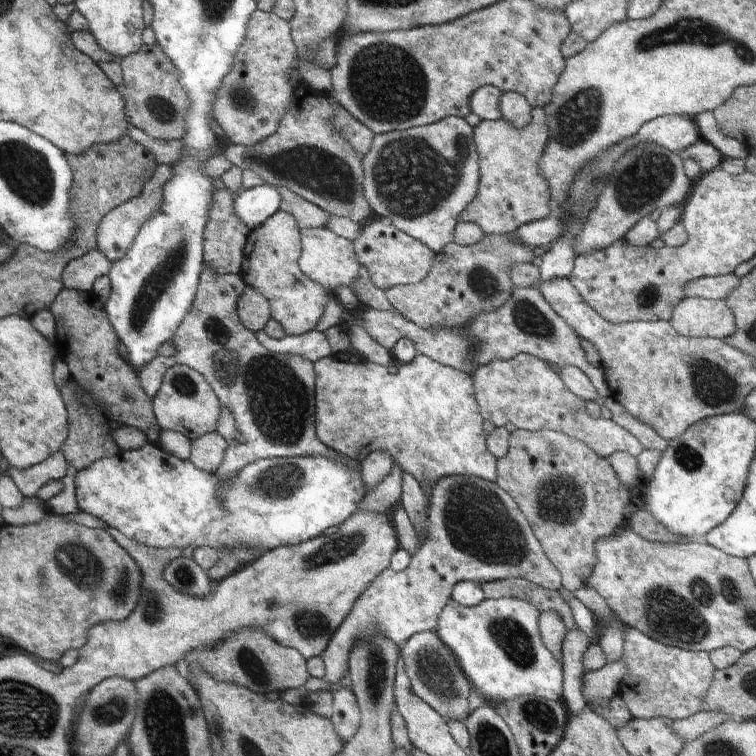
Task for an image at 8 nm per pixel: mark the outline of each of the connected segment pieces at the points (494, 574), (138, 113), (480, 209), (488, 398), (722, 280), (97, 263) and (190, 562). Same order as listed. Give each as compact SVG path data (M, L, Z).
M446 475L439 478L431 490L426 522L426 538L420 550L411 556L410 565L401 571L388 567L372 580L362 594L359 594L352 610L320 655L326 671L323 680L334 684L347 679L349 652L358 639L386 635L399 648L413 634L436 631L439 614L451 598L452 587L459 582L472 581L482 585L492 581L521 578L545 589L562 590L561 574L546 556L525 514L512 496L498 486L498 483L474 475Z
M158 43L142 45L137 53L125 56L119 63L123 81L117 89L124 99L129 124L155 139L182 139L186 134L185 118L191 109L191 100L180 84L179 70L175 69L162 47Z
M533 108L530 124L523 129L517 129L504 119L481 121L473 129L474 142L479 154L479 189L476 198L459 214L459 222L474 223L487 235L506 235L526 223L552 216L550 187L544 175L541 175L539 167L539 158L550 138L546 111L543 108Z
M520 353L511 359L494 359L479 366L471 377L480 414L495 427L504 427L510 422L525 431L548 429L564 433L588 445L602 458L620 451L637 457L645 449L633 434L609 416L592 418L585 409L585 402L541 358Z
M734 273L697 278L685 284L684 293L686 298L725 300L727 294L730 294L730 291L739 285L739 280Z
M92 249L77 259L68 261L61 274L66 289L92 291L96 278L107 275L111 269L111 262L100 253Z
M178 557L171 560L163 570L166 582L169 582L178 592L197 597L206 597L210 592L212 579L207 570L200 568L194 559Z

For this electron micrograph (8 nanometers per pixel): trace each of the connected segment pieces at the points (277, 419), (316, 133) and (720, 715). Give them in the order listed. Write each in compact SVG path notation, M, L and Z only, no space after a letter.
M209 266L200 273L198 288L181 325L174 331L171 338L175 353L170 357L154 357L138 372L140 386L152 399L162 384L163 374L174 365L186 365L197 370L210 381L212 390L217 394L221 404L225 404L234 415L237 427L244 438L243 443L227 446L224 460L214 473L226 482L247 464L260 459L284 457L326 457L334 459L339 453L326 446L315 431L315 368L313 362L298 354L273 353L267 351L257 339L257 333L248 330L241 322L237 313L237 302L245 289L245 282L240 274L216 274Z
M304 82L296 84L293 91L295 93L288 110L281 118L278 130L274 134L252 146L232 143L226 148L219 148L215 154L223 156L240 170L254 171L265 183L275 188L284 187L291 190L308 202L313 202L332 217L344 217L362 226L374 216L374 212L363 195L364 173L361 156L337 131L333 123L333 117L341 107L339 102L329 92L316 92Z
M700 711L685 719L676 719L673 721L675 733L688 743L695 738L702 736L705 732L720 726L722 723L730 720L725 712L722 711Z

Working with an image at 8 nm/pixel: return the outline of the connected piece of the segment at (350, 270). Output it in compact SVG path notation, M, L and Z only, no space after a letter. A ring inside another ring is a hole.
M328 228L300 230L301 253L298 259L300 270L311 281L316 282L330 293L329 298L336 298L335 291L340 287L352 290L358 280L361 262L357 259L353 242L334 234Z

